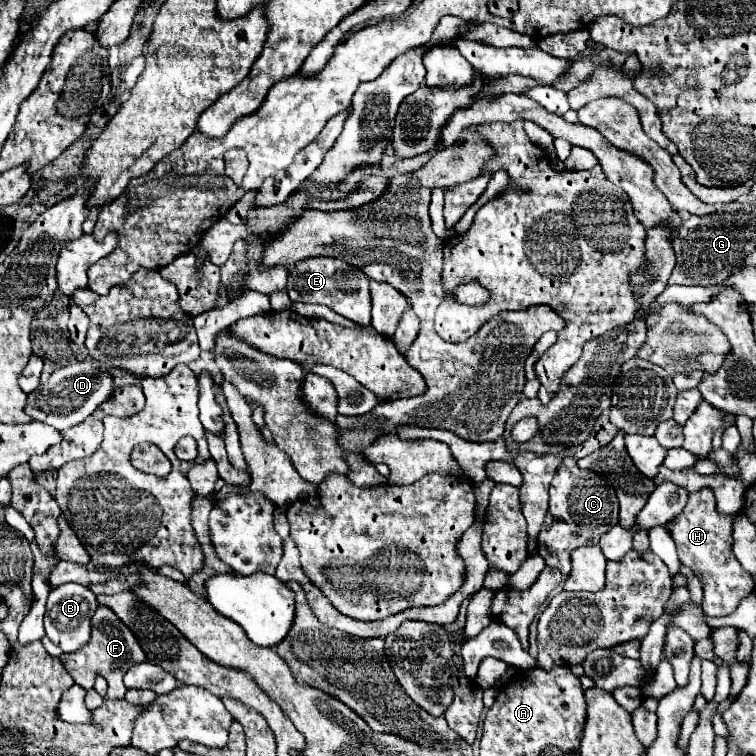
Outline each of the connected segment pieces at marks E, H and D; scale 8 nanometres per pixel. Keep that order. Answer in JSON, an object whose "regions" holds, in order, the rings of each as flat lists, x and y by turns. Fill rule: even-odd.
{"regions":[[[311,258,301,260,295,268,289,270,287,294,291,302,323,304,335,310,337,314,361,324,371,324,371,296,369,296,369,278,355,266,335,260,335,258]],[[701,488,689,494,687,508,675,516,675,520,667,522,671,536,675,538,677,552,681,564,689,566,703,584,703,610,707,616,723,618,735,612,735,608,745,600,749,594,755,592,755,582,751,574,741,568,741,564,733,556,733,522,737,514,719,514,715,508,715,494,711,488]],[[77,362,77,364,71,364,71,366,55,370,49,376,49,382,37,386,27,396,27,404,25,404,23,412,31,420,49,424,49,426,53,426,59,432,83,422,113,392,109,374,103,372,99,366,101,366,99,362]]]}

